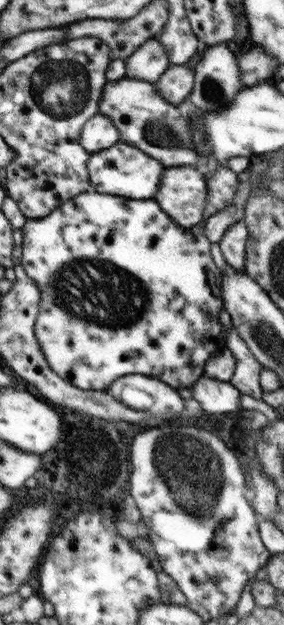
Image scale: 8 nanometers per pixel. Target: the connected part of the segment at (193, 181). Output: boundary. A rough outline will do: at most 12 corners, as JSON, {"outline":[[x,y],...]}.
{"outline":[[171,167],[158,203],[195,228],[206,208],[206,177]]}

